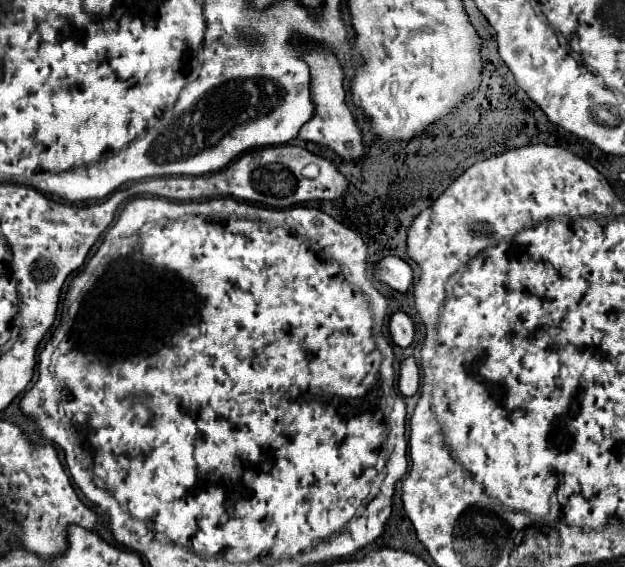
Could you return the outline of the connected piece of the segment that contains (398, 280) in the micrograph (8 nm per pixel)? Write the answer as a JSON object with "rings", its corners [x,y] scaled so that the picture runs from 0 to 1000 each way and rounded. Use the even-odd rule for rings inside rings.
{"rings":[[[614,453],[598,467],[598,489],[627,510],[646,517],[659,499],[659,474],[637,453]]]}

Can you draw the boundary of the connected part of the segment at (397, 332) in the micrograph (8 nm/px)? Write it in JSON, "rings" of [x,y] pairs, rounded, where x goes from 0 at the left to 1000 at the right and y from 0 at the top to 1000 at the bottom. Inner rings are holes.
{"rings":[[[643,549],[630,552],[624,559],[624,570],[621,570],[621,580],[624,580],[624,594],[627,601],[637,608],[637,612],[653,612],[662,598],[662,573],[656,566],[656,559]]]}

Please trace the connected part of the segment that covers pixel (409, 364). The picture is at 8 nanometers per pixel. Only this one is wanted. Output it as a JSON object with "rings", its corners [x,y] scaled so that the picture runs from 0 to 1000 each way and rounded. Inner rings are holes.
{"rings":[[[653,630],[640,640],[640,665],[637,665],[637,686],[646,700],[656,700],[669,686],[669,647],[662,630]]]}

